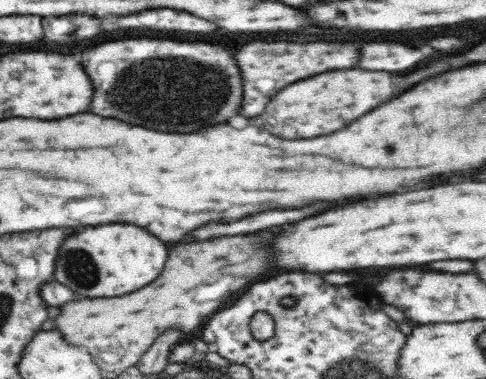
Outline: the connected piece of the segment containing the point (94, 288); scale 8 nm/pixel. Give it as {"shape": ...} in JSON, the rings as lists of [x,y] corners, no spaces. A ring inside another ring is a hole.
{"shape":[[[102,224],[84,228],[67,238],[61,246],[53,279],[68,284],[70,290],[84,298],[124,296],[154,282],[168,258],[168,246],[146,232],[128,224]]]}

